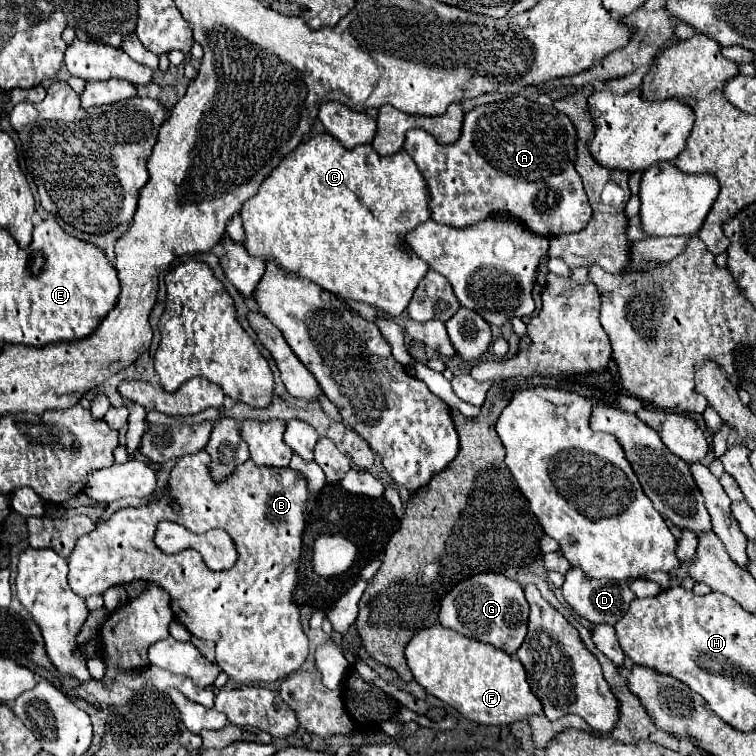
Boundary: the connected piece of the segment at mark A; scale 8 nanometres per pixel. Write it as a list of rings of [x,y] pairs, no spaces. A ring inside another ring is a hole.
[[[521,96],[477,106],[463,116],[461,136],[455,144],[439,144],[425,130],[407,130],[403,150],[415,160],[425,178],[431,220],[439,224],[465,228],[479,220],[487,220],[493,214],[507,214],[531,232],[553,238],[559,234],[581,232],[591,218],[591,206],[575,170],[575,128],[571,120],[555,108],[545,108]]]

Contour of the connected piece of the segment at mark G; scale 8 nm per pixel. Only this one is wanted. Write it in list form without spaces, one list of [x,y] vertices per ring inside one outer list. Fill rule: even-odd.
[[[495,572],[475,574],[469,580],[457,584],[449,594],[443,596],[439,610],[439,622],[445,628],[479,642],[487,642],[507,654],[515,654],[523,644],[527,634],[527,616],[529,604],[521,584]]]

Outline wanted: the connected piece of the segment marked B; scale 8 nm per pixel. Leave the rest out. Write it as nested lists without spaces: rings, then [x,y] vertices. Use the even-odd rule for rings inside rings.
[[[205,450],[179,458],[169,474],[163,498],[139,508],[121,508],[107,522],[99,522],[91,534],[79,538],[73,548],[73,556],[69,556],[69,586],[77,596],[87,598],[91,594],[103,594],[109,586],[131,582],[135,578],[155,582],[171,594],[171,610],[175,620],[183,622],[193,636],[215,642],[215,662],[229,678],[241,684],[275,682],[295,672],[305,662],[309,652],[307,636],[303,634],[299,622],[299,608],[293,604],[301,556],[301,532],[305,528],[303,506],[309,498],[307,482],[291,468],[257,468],[253,460],[247,460],[233,476],[229,476],[229,480],[217,484],[209,476],[209,462],[211,458]],[[173,500],[179,502],[181,510],[171,508]],[[161,520],[183,524],[193,534],[203,534],[211,528],[231,532],[231,538],[239,550],[235,566],[225,572],[213,572],[193,548],[177,554],[163,554],[153,542],[153,534]]]

